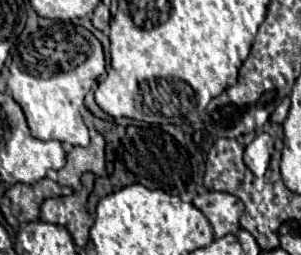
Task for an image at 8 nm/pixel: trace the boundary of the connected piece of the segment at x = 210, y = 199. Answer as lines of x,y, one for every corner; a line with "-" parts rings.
205,192
193,200
193,206
197,206
207,216
215,238
235,234
239,230
239,216
245,208
237,196
225,192

